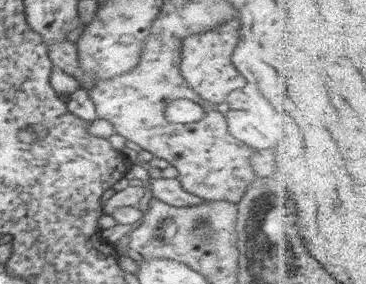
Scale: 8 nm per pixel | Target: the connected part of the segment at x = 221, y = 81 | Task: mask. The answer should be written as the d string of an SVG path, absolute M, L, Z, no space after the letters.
M224 24L224 26L218 26L216 30L192 34L182 42L181 75L188 80L190 88L194 88L208 102L214 102L214 104L224 102L232 90L244 88L246 84L230 60L238 44L238 36L240 36L238 28L232 28L232 24Z

